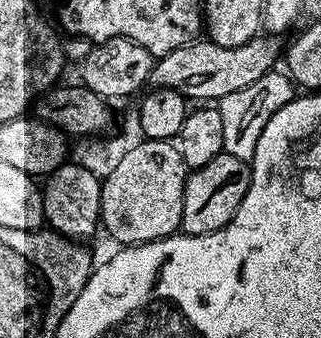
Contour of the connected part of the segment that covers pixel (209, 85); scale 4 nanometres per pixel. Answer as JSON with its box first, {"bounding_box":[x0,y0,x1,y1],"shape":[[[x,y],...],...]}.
{"bounding_box":[149,37,283,101],"shape":[[[258,37],[243,45],[224,47],[208,41],[194,41],[160,56],[154,62],[149,83],[153,87],[166,87],[177,91],[189,101],[220,101],[229,93],[235,93],[236,90],[254,84],[259,77],[274,70],[276,63],[273,62],[276,59],[278,62],[283,51],[282,44],[279,45],[277,42],[278,40],[273,37]]]}

